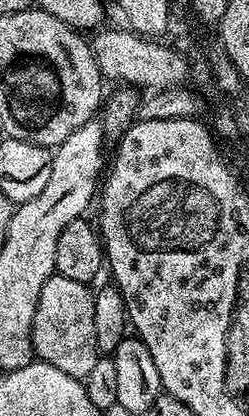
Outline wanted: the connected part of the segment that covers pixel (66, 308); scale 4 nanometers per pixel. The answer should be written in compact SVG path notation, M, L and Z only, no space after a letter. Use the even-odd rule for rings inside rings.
M57 273L44 281L31 329L35 356L41 362L60 369L60 373L68 373L74 379L85 380L92 365L96 365L100 358L96 345L93 304L94 291L87 284L71 281L69 277Z

